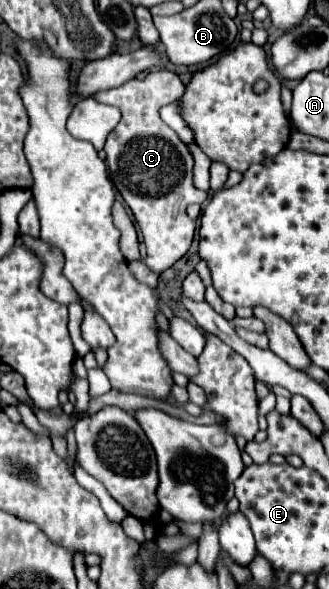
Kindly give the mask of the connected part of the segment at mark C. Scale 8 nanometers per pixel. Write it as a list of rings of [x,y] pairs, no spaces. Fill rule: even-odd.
[[[159,69],[93,95],[98,102],[121,111],[121,121],[105,143],[107,169],[141,227],[147,245],[145,263],[155,273],[163,273],[187,253],[193,241],[195,221],[187,217],[185,209],[193,201],[207,199],[207,193],[193,185],[193,157],[187,145],[159,117],[159,109],[177,101],[183,91],[185,85],[173,71]]]

